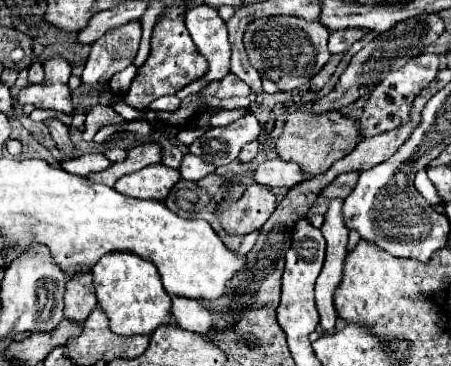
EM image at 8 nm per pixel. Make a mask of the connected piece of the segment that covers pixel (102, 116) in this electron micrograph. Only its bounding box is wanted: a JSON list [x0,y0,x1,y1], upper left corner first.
[83,105,128,142]

